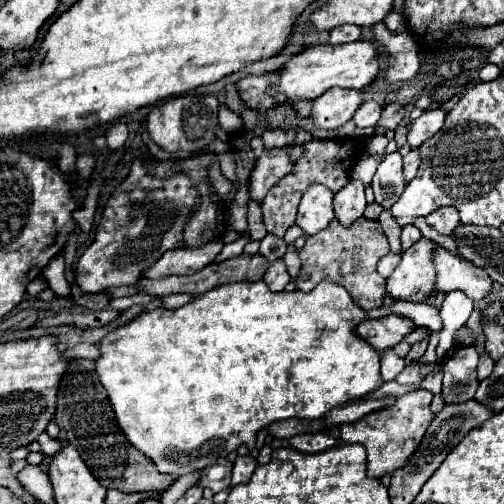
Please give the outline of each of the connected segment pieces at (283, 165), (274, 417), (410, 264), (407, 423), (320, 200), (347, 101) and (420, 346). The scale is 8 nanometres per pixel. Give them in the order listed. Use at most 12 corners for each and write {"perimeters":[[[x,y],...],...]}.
{"perimeters":[[[287,148],[263,150],[249,178],[249,198],[267,192],[293,174]],[[323,280],[143,312],[95,360],[175,478],[379,388]],[[433,242],[403,252],[387,294],[423,302],[433,290]],[[423,388],[341,424],[365,446],[367,474],[403,466],[433,414]],[[311,184],[295,224],[317,234],[333,220],[333,192]],[[335,88],[311,100],[317,130],[337,130],[353,118],[363,94]],[[428,340],[411,346],[405,365],[418,362],[428,347]]]}

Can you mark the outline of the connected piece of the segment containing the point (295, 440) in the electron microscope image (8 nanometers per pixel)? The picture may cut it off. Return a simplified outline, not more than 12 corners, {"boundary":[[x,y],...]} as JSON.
{"boundary":[[299,434],[289,442],[303,454],[337,444],[329,434]]}

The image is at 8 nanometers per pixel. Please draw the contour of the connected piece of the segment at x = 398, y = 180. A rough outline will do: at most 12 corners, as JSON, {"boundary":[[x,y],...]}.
{"boundary":[[385,154],[373,176],[383,208],[405,190],[403,158]]}

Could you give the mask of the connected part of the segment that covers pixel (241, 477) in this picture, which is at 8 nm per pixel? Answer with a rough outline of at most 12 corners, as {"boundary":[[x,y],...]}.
{"boundary":[[239,456],[233,464],[231,486],[249,482],[257,460]]}

